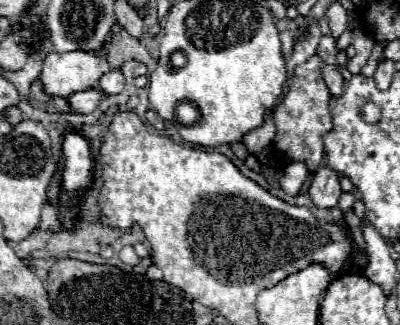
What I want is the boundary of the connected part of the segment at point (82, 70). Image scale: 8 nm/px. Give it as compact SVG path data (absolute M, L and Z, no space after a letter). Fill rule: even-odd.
M54 51L44 59L40 81L48 95L68 97L96 87L100 77L108 71L110 67L106 57L100 57L94 51Z

